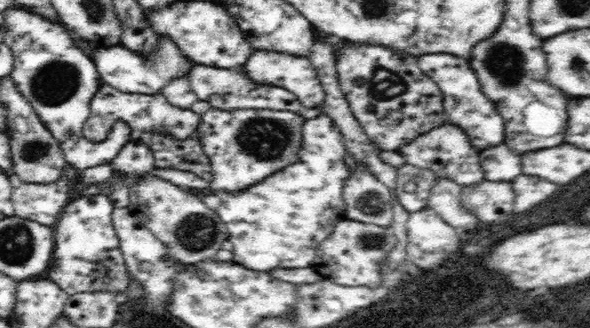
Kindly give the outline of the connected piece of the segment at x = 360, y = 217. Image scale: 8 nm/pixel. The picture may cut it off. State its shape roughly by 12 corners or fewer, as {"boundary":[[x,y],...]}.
{"boundary":[[347,158],[345,216],[379,227],[392,225],[389,188]]}

